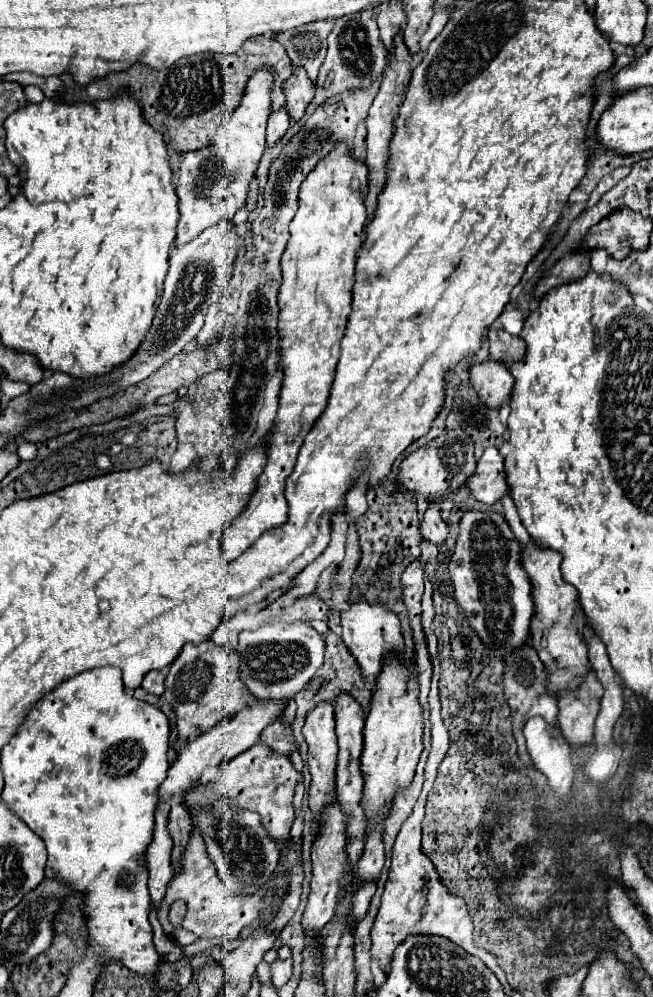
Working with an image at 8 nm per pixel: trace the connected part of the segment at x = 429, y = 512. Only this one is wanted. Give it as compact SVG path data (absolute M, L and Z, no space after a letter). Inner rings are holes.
M432 503L426 507L422 521L420 521L420 533L424 539L434 541L434 543L442 543L448 537L448 527L440 517L438 503Z

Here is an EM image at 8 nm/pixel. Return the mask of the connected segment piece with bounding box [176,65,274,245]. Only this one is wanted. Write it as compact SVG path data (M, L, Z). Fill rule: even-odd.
M260 67L250 77L244 97L232 117L220 127L214 141L198 151L188 151L182 155L180 163L180 179L178 179L178 197L180 197L180 223L178 223L178 245L186 245L194 237L198 237L208 225L216 225L216 221L232 221L234 215L246 205L250 183L258 169L260 157L266 147L266 117L272 105L272 87L274 87L274 71L272 67ZM224 161L238 161L234 167L232 183L226 179L228 169Z

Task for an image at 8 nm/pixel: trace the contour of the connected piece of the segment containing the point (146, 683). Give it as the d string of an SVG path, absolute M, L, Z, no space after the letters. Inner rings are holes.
M168 667L146 673L146 675L144 675L144 681L142 681L142 689L144 689L146 693L154 693L154 695L160 697L160 695L164 693L164 679L166 679L166 673L168 673Z

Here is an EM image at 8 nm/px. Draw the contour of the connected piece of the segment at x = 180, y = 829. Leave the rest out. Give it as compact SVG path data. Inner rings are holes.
M184 803L172 805L170 815L168 815L168 833L170 833L172 843L174 843L174 849L172 849L174 869L178 869L178 857L188 843L190 831L192 831L192 813L190 813L188 805L184 805Z

